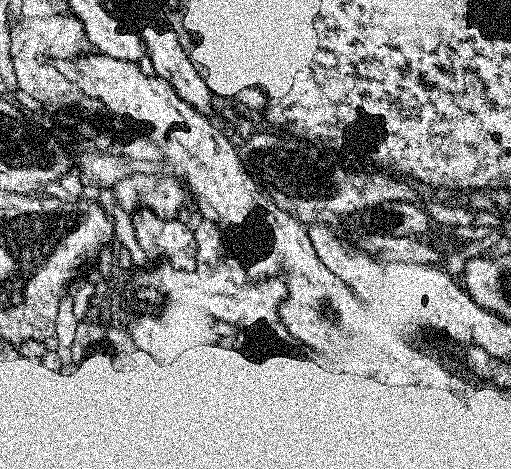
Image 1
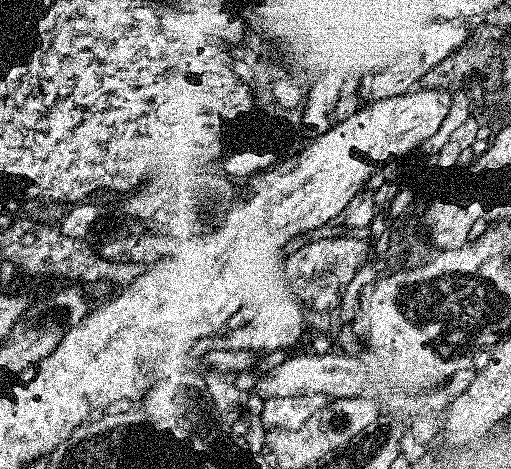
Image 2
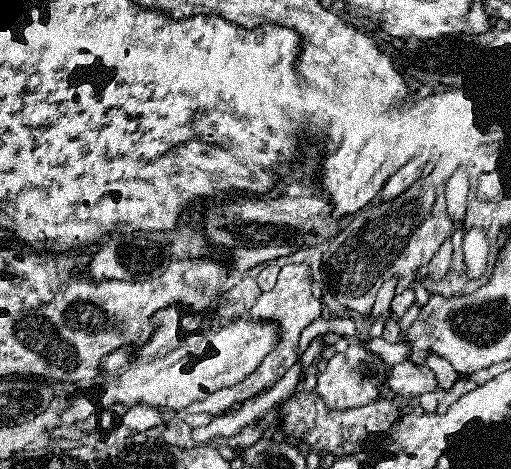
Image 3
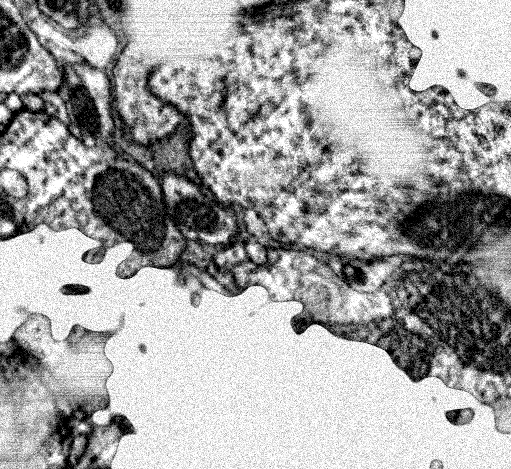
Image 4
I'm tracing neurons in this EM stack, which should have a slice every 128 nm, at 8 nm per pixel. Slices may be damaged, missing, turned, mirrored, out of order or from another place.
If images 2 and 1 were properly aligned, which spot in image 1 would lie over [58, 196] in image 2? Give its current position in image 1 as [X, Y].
[425, 183]

